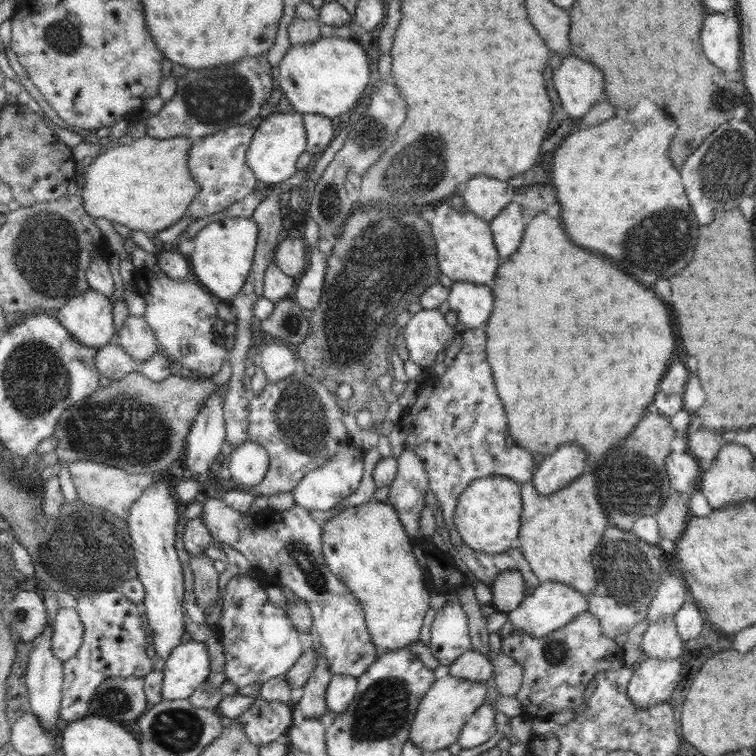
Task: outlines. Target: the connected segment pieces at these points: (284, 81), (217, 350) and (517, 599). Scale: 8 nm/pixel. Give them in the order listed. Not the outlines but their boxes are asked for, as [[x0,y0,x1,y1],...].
[[276,36,370,120],[132,264,229,377],[491,569,526,613]]

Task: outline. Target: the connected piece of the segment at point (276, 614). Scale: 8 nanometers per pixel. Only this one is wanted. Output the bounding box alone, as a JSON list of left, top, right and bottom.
[219,574,304,688]

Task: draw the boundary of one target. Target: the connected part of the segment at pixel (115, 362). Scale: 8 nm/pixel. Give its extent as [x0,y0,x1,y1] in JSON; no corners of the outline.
[96,342,142,380]

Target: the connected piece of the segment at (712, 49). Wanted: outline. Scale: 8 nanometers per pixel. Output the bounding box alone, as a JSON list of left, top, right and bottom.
[702,14,741,75]

